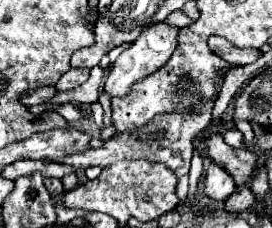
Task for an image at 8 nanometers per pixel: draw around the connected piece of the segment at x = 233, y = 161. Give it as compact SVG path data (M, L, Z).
M210 133L208 137L204 137L204 143L206 143L206 147L204 147L206 155L214 163L224 167L232 175L236 185L242 185L250 179L250 175L254 173L254 167L256 167L256 155L254 153L226 145L222 135L218 135L218 133Z

